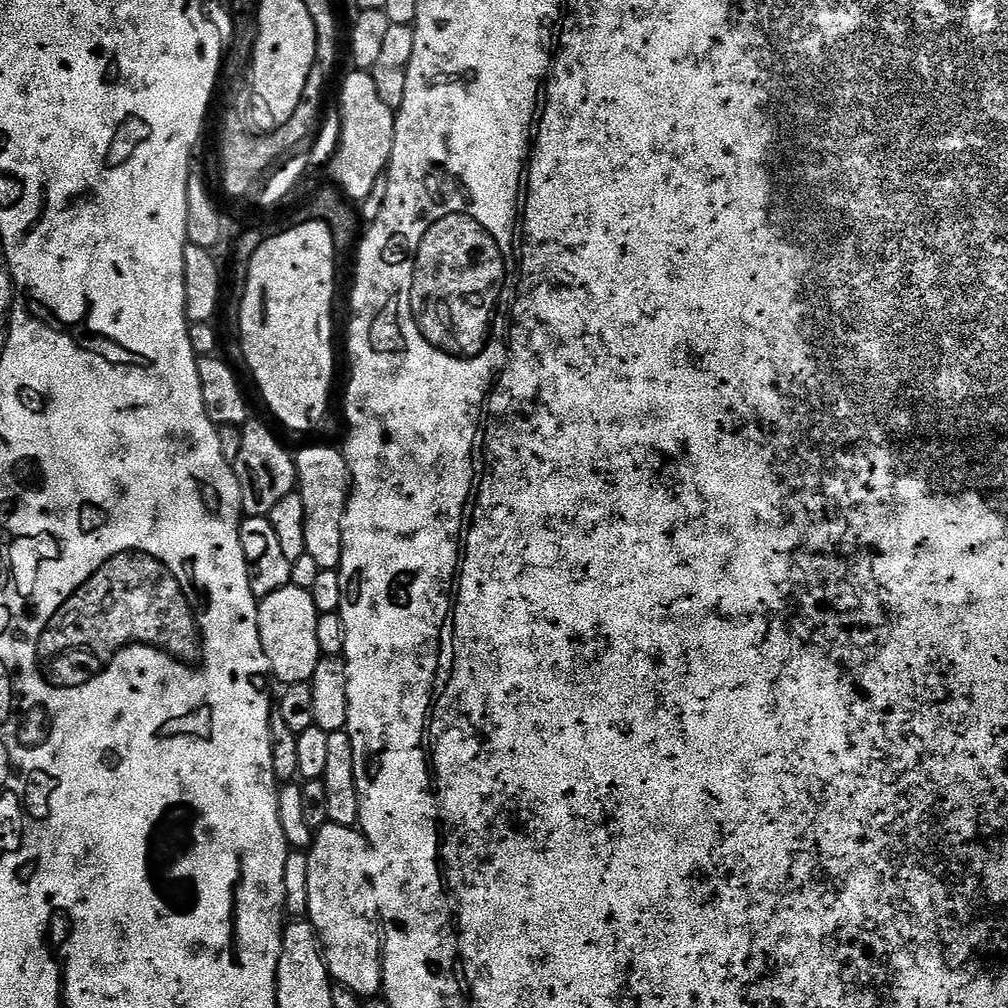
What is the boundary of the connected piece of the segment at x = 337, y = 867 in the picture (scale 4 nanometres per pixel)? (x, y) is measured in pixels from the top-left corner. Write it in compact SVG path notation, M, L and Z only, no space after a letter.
M331 822L315 833L312 847L307 849L310 870L310 906L307 919L318 933L320 950L328 967L328 975L337 985L346 987L359 998L372 998L381 991L384 982L382 959L382 925L376 911L376 899L372 893L370 872L366 865L370 860L368 841L356 828L338 826Z

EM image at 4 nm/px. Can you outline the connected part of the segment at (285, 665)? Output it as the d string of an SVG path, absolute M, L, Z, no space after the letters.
M289 586L278 590L274 594L263 597L258 604L258 634L262 638L262 650L266 658L270 658L272 676L280 679L281 685L307 684L311 681L314 670L321 660L320 647L318 646L318 618L320 613L314 606L311 591Z

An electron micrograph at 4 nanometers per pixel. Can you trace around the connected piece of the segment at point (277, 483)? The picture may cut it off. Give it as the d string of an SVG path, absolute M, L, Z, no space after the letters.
M256 418L240 428L241 450L234 463L238 486L240 487L240 506L245 517L267 516L286 494L297 491L296 462L293 453L280 445L280 440Z

